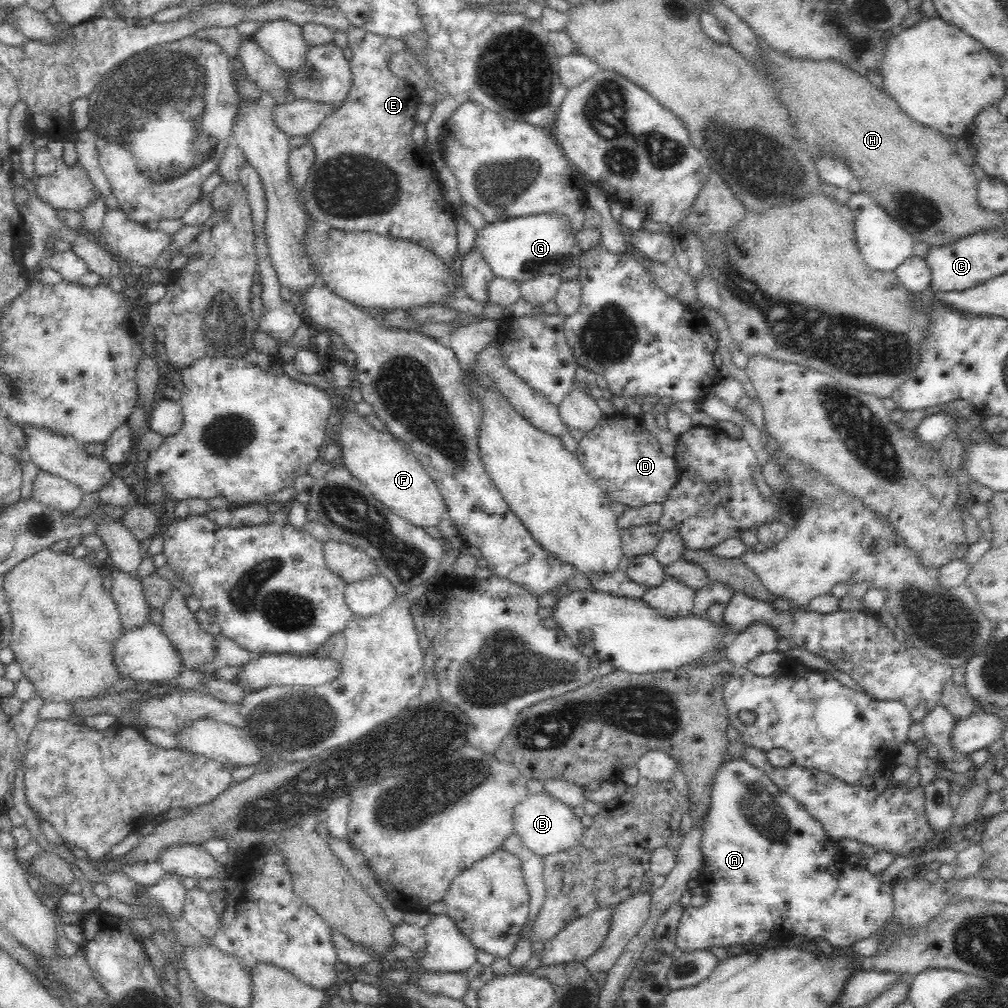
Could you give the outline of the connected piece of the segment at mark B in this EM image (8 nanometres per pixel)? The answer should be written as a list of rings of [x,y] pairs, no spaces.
[[[546,792],[532,793],[523,800],[523,803],[515,806],[514,832],[522,839],[527,849],[541,858],[558,852],[568,852],[580,844],[586,828],[581,819],[574,815],[572,809],[573,807],[560,802]]]

